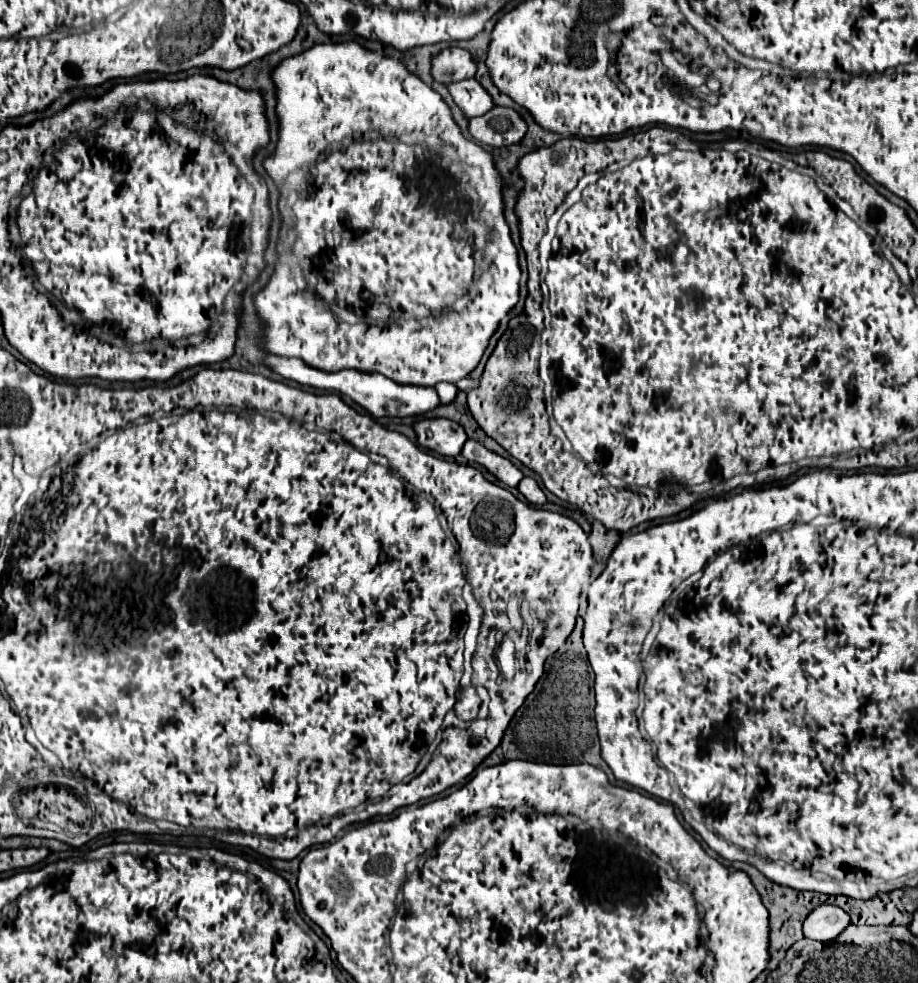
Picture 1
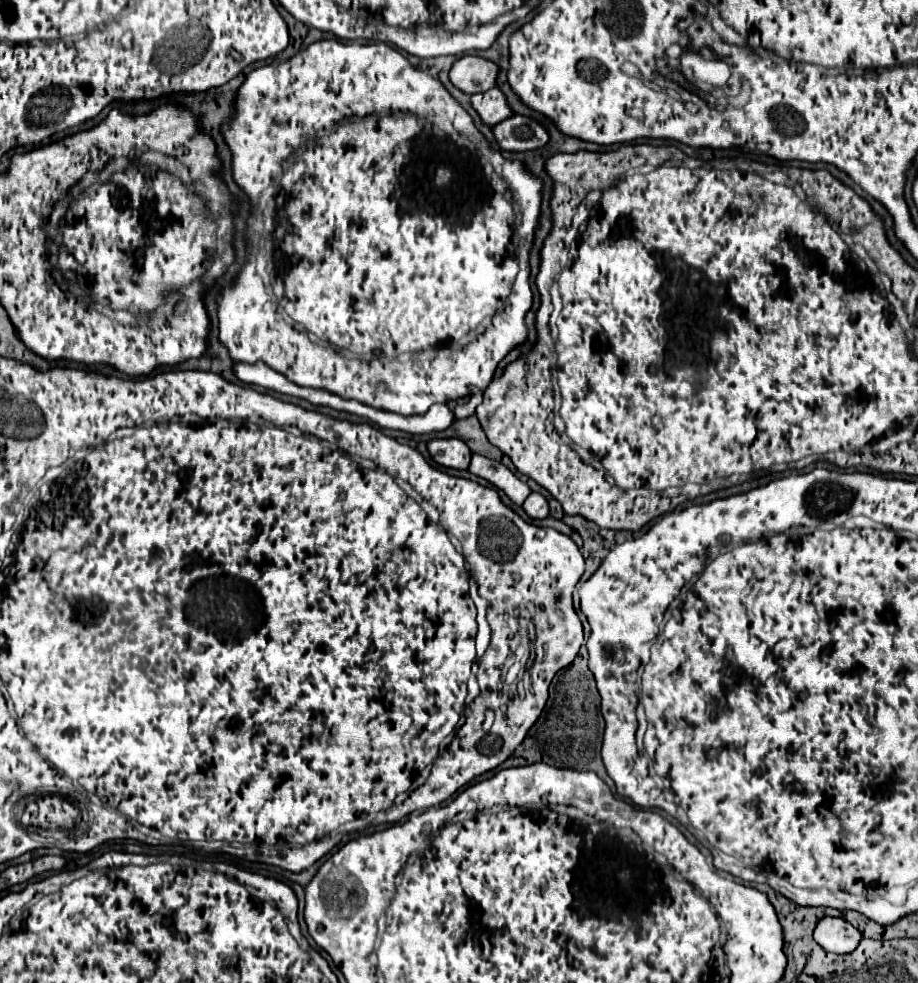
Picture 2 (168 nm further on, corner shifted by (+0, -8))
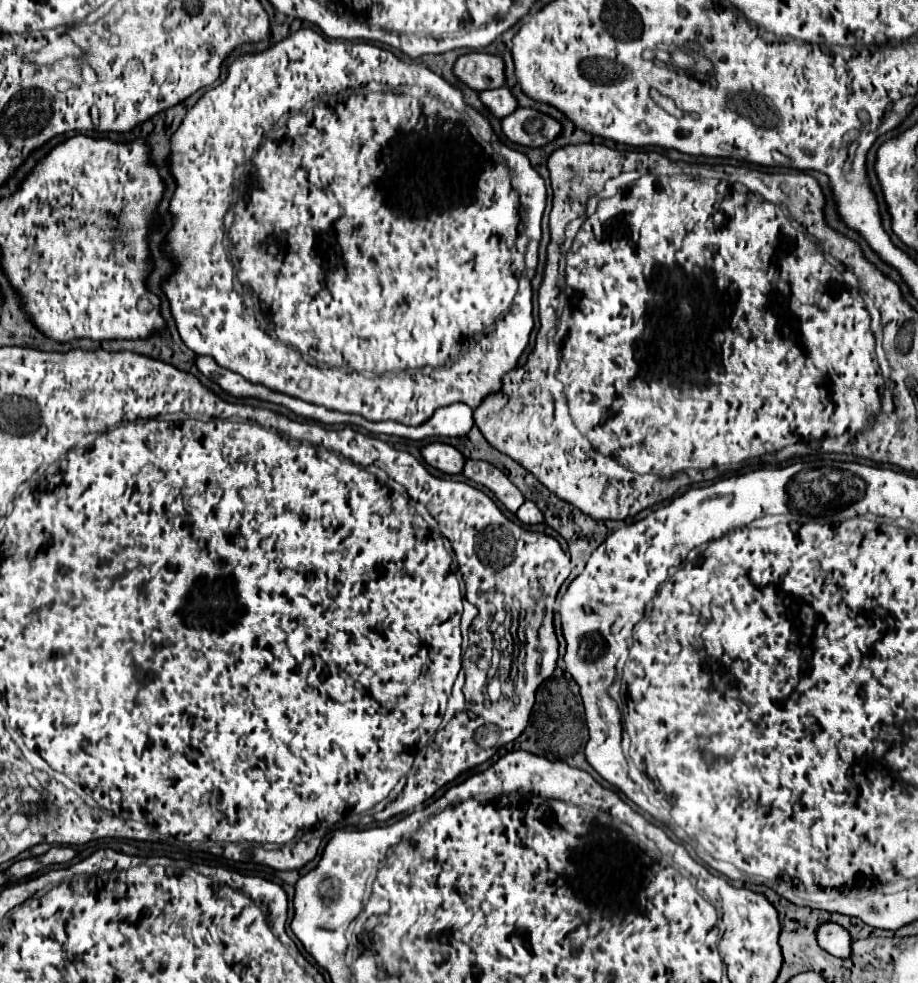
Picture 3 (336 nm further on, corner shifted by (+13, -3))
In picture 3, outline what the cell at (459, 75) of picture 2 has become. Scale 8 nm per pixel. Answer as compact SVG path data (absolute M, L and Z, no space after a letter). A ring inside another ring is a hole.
M467 53L457 59L455 75L477 91L497 89L505 85L505 61L499 55Z

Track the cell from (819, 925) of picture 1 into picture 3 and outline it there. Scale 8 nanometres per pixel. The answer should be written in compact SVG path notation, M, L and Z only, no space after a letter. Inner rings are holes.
M837 923L821 925L821 929L817 929L817 941L827 953L835 957L851 957L851 935Z

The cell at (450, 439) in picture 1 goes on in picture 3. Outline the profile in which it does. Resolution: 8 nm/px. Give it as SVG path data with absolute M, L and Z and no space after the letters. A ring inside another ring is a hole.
M429 443L427 447L421 449L421 455L431 467L435 467L447 475L461 473L463 465L465 465L465 457L447 443Z

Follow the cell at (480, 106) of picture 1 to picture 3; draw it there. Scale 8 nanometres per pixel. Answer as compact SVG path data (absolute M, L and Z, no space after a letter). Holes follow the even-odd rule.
M499 87L493 91L481 91L479 97L481 97L483 105L489 107L489 111L499 119L511 115L519 107L517 99L513 97L513 93L507 87Z

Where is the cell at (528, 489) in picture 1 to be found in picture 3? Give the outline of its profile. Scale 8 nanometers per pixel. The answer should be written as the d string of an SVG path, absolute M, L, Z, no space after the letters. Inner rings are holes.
M525 501L525 503L521 505L521 509L517 511L517 517L519 517L519 521L525 523L525 525L539 525L539 523L545 521L543 513L539 511L537 505L533 505L533 501Z

